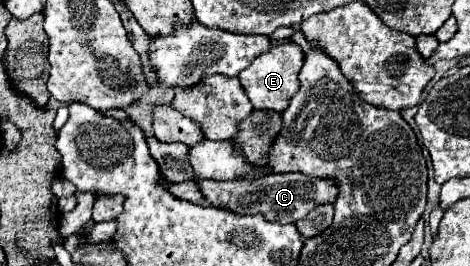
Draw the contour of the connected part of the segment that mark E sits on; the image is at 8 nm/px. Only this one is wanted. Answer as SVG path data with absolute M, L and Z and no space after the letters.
M292 41L276 45L276 47L272 47L272 51L256 57L250 63L250 67L246 67L238 75L250 103L254 105L254 109L272 109L272 111L282 113L288 107L292 95L300 89L298 73L302 69L302 63L304 63L304 55L302 55L300 47L296 43L292 43Z

